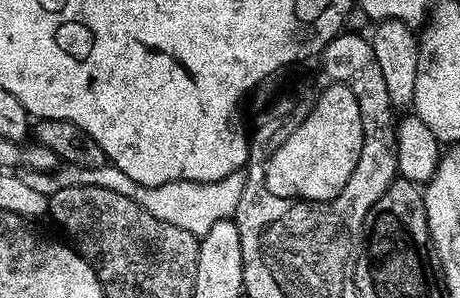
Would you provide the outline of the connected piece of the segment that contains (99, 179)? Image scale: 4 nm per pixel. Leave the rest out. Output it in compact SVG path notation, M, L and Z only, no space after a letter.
M68 164L58 165L56 170L27 170L22 169L19 174L24 183L36 192L48 196L55 192L63 192L63 188L76 186L94 186L95 188L111 188L111 192L119 192L119 196L127 196L135 200L155 220L163 220L167 224L175 224L175 228L183 228L195 235L211 232L214 224L219 220L233 218L237 213L237 205L243 196L245 174L238 172L231 176L223 176L223 180L214 182L168 182L158 186L144 186L139 180L131 180L127 172L117 166L106 164L103 168L79 168Z

